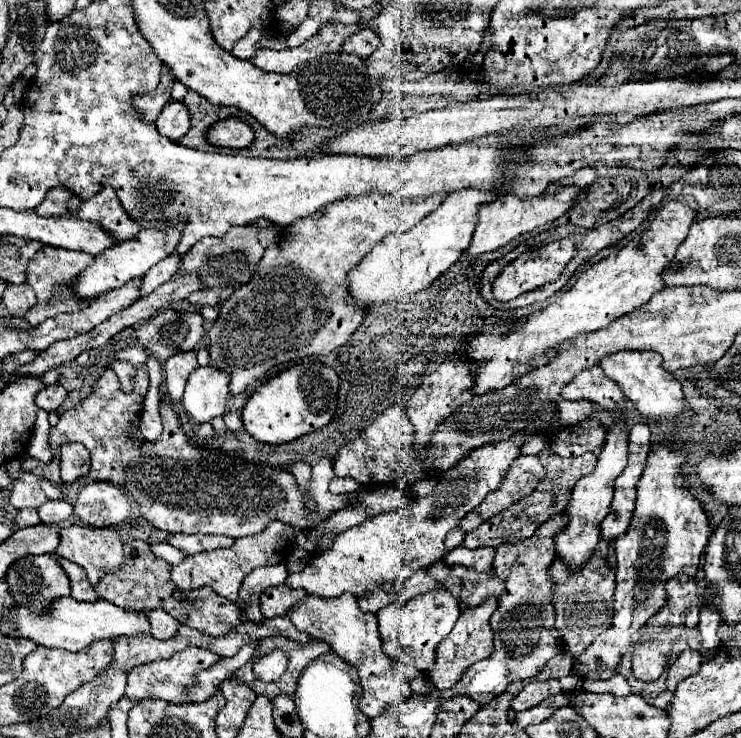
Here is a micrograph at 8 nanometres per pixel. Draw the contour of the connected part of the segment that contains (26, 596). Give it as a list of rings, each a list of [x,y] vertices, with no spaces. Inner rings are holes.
[[[49,553],[47,555],[27,555],[27,557],[17,559],[9,567],[9,571],[5,575],[5,581],[9,585],[9,593],[13,595],[15,603],[21,605],[21,607],[29,607],[31,611],[47,611],[49,605],[55,599],[71,595],[69,579],[67,579],[65,571],[63,571],[63,567]]]

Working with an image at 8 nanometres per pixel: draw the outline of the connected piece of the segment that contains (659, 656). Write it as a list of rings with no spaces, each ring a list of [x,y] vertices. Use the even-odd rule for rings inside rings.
[[[673,629],[669,633],[661,633],[657,639],[647,639],[635,645],[633,651],[633,673],[635,677],[643,681],[655,681],[665,665],[667,665],[667,655],[671,651],[671,643],[675,639],[685,639],[689,641],[689,647],[699,651],[699,631],[687,631],[687,629]]]

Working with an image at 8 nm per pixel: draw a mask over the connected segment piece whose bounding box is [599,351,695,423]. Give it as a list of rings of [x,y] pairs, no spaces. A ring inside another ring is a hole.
[[[619,351],[609,357],[605,357],[601,363],[601,369],[607,373],[607,377],[615,379],[627,399],[637,407],[637,411],[647,417],[649,421],[693,421],[695,411],[687,407],[687,399],[683,395],[681,383],[661,367],[659,355],[651,355],[651,351]]]

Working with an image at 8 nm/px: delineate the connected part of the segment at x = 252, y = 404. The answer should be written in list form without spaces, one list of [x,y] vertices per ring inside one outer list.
[[[323,363],[295,365],[263,383],[245,403],[241,419],[245,431],[267,445],[283,445],[327,425],[337,411],[337,373]]]

